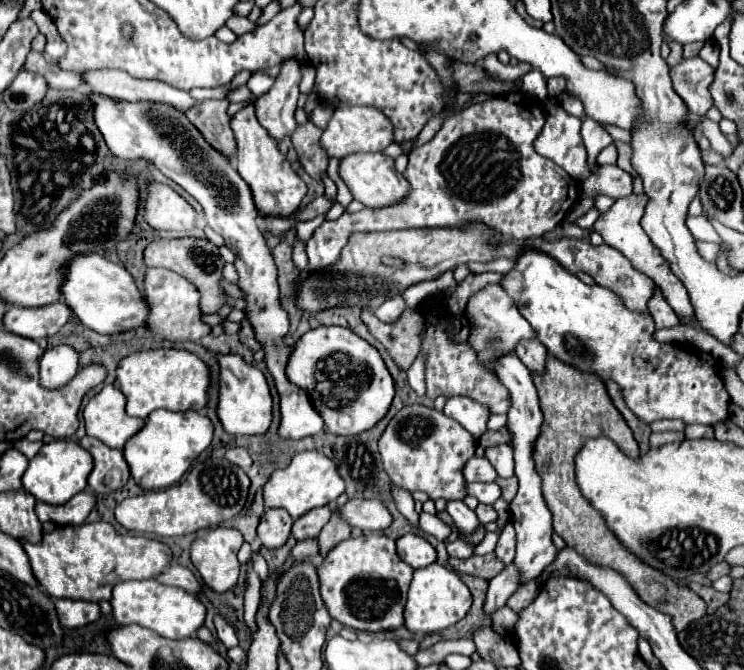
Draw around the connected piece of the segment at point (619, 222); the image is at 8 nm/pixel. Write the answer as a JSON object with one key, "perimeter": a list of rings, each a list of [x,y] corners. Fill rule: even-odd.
{"perimeter":[[[630,194],[630,196],[618,198],[618,200],[614,200],[614,204],[610,206],[608,212],[600,214],[600,218],[594,222],[592,230],[598,232],[604,238],[604,244],[616,248],[620,254],[624,254],[632,262],[632,266],[636,270],[644,272],[646,276],[650,276],[658,284],[658,288],[662,290],[666,302],[674,308],[674,312],[682,320],[682,324],[686,324],[686,326],[698,326],[696,314],[694,314],[694,306],[690,302],[690,296],[688,296],[684,284],[674,276],[674,272],[670,270],[668,260],[660,254],[660,250],[652,244],[652,240],[648,238],[648,234],[640,226],[640,220],[644,216],[646,204],[648,204],[648,196],[646,194]]]}

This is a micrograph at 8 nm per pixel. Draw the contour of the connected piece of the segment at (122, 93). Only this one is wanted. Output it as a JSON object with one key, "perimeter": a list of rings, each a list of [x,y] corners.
{"perimeter":[[[94,70],[94,72],[84,72],[82,78],[92,92],[110,98],[166,102],[180,110],[188,110],[196,104],[196,100],[190,98],[190,94],[184,90],[168,86],[166,82],[160,80],[138,80],[124,74],[122,70]]]}

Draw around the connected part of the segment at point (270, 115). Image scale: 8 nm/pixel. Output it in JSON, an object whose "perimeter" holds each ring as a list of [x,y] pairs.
{"perimeter":[[[288,58],[282,64],[274,86],[264,96],[256,98],[258,120],[276,142],[290,136],[298,126],[294,120],[294,110],[300,96],[300,76],[300,62],[296,58]]]}

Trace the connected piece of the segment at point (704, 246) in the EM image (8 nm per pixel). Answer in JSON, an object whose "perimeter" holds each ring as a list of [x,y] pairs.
{"perimeter":[[[696,240],[696,248],[700,248],[700,256],[704,256],[704,260],[706,260],[706,262],[712,262],[712,264],[716,262],[718,252],[720,252],[720,246],[718,246],[718,244]]]}

